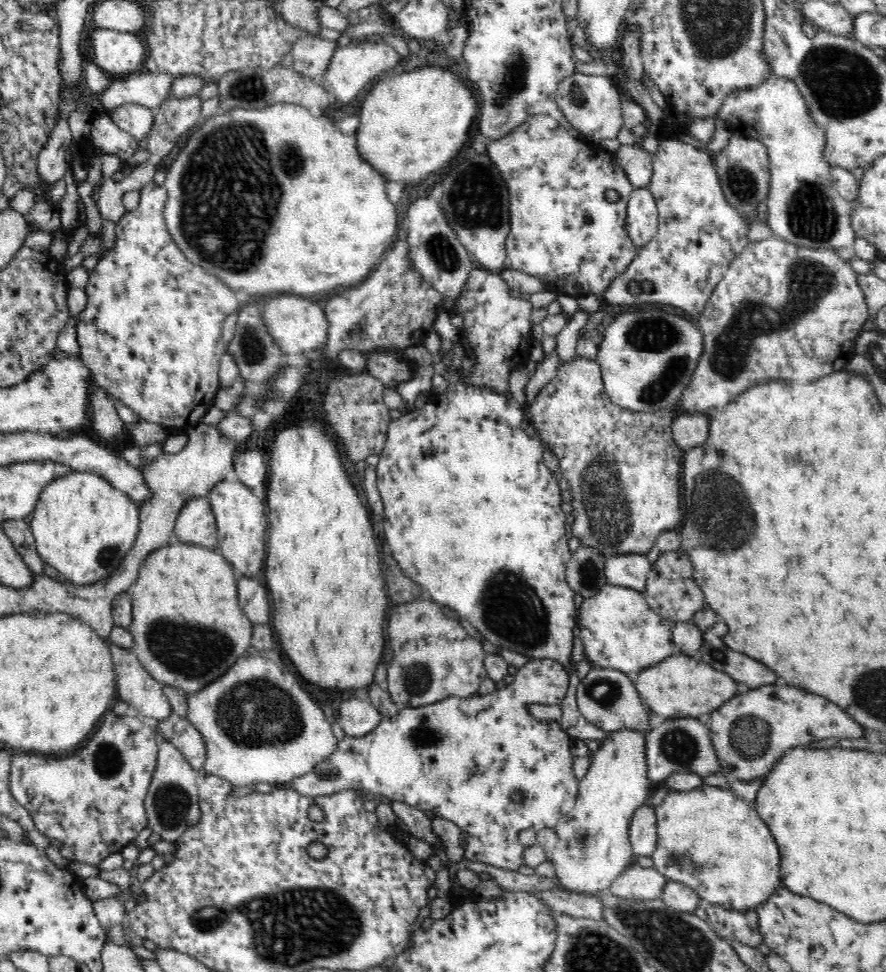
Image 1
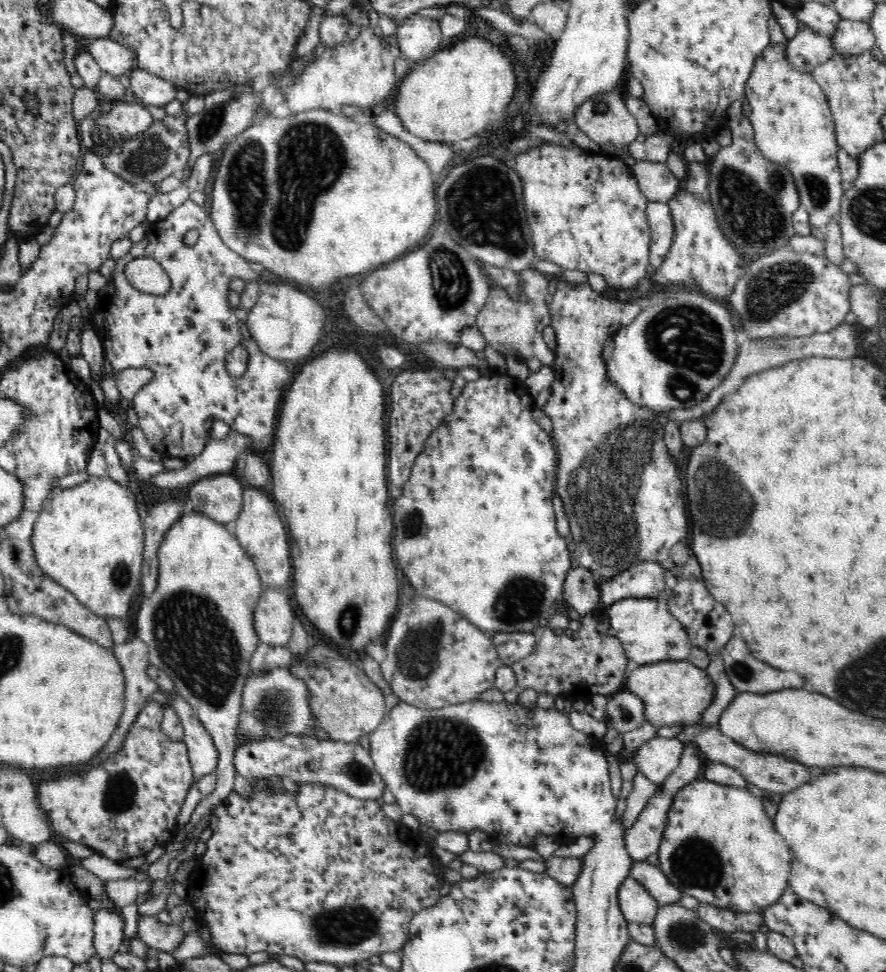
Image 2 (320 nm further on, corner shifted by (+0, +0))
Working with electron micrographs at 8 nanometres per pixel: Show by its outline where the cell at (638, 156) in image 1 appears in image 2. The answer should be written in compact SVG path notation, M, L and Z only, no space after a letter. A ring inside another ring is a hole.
M636 160L631 171L638 181L642 195L652 202L666 203L672 200L682 183L678 181L666 163Z

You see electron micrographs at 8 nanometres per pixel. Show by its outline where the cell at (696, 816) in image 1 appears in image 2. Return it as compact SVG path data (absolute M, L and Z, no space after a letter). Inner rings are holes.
M694 779L686 786L679 788L674 795L670 808L667 812L666 826L659 846L658 858L660 870L668 877L668 880L683 894L694 896L700 903L710 904L722 909L728 909L737 913L761 913L784 894L788 888L788 876L790 876L790 862L792 854L788 844L782 840L778 831L774 830L774 822L764 809L764 803L760 797L755 796L746 788L721 785L706 779Z

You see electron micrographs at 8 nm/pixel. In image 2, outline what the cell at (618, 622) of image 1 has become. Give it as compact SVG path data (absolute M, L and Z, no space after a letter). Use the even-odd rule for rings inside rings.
M664 597L622 598L608 606L604 617L610 619L610 633L616 635L624 647L632 666L660 663L668 660L687 660L693 644L684 625L669 610Z

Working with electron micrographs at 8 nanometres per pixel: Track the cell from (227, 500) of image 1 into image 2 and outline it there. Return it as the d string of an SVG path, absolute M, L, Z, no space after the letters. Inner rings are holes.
M246 486L243 492L243 508L232 525L232 530L244 551L254 561L265 587L279 590L292 587L291 545L288 544L286 528L275 500L264 496L257 488Z

